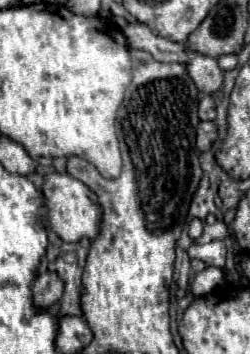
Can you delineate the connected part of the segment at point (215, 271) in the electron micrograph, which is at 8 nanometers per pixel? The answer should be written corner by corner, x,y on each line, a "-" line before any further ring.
205,268
191,282
191,292
195,298
203,298
203,296
211,294
223,282
225,282
225,276
223,276
221,268

